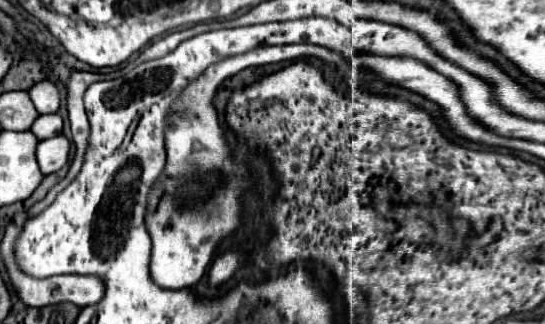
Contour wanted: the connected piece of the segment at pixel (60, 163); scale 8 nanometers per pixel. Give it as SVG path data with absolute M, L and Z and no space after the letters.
M56 135L52 139L44 139L38 143L36 157L44 175L62 169L68 161L68 155L70 155L70 141L64 135Z

